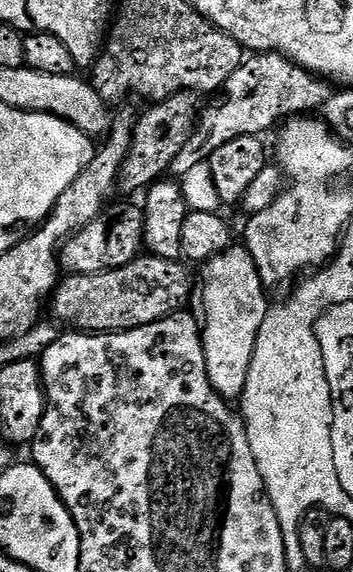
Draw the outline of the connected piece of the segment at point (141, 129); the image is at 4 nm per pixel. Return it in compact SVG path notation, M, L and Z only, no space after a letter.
M181 91L166 100L152 105L143 116L136 121L134 135L129 147L129 154L121 169L119 186L127 192L142 191L162 179L171 168L177 154L185 146L199 112L198 95L189 91Z

